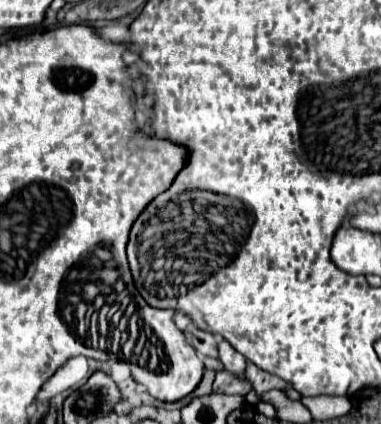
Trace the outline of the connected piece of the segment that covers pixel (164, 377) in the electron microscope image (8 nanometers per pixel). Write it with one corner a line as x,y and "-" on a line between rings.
137,298
137,300
141,302
141,308
137,310
137,314
143,320
139,338
135,340
135,346
131,348
131,354
133,354
131,364
139,368
137,382
145,386
147,392
157,400
177,402
197,388
197,384
203,378
205,364
201,358
197,358
195,348
191,348
185,342
183,332
177,330
173,322
173,314
175,314
173,310
157,310
157,308
151,308
143,298

